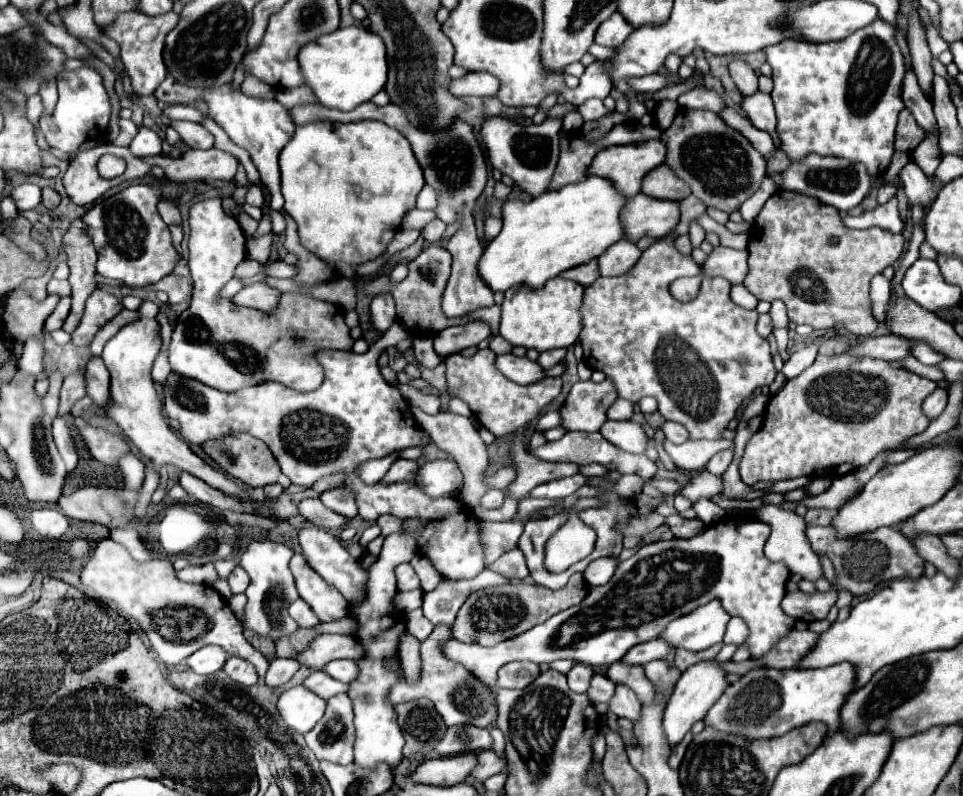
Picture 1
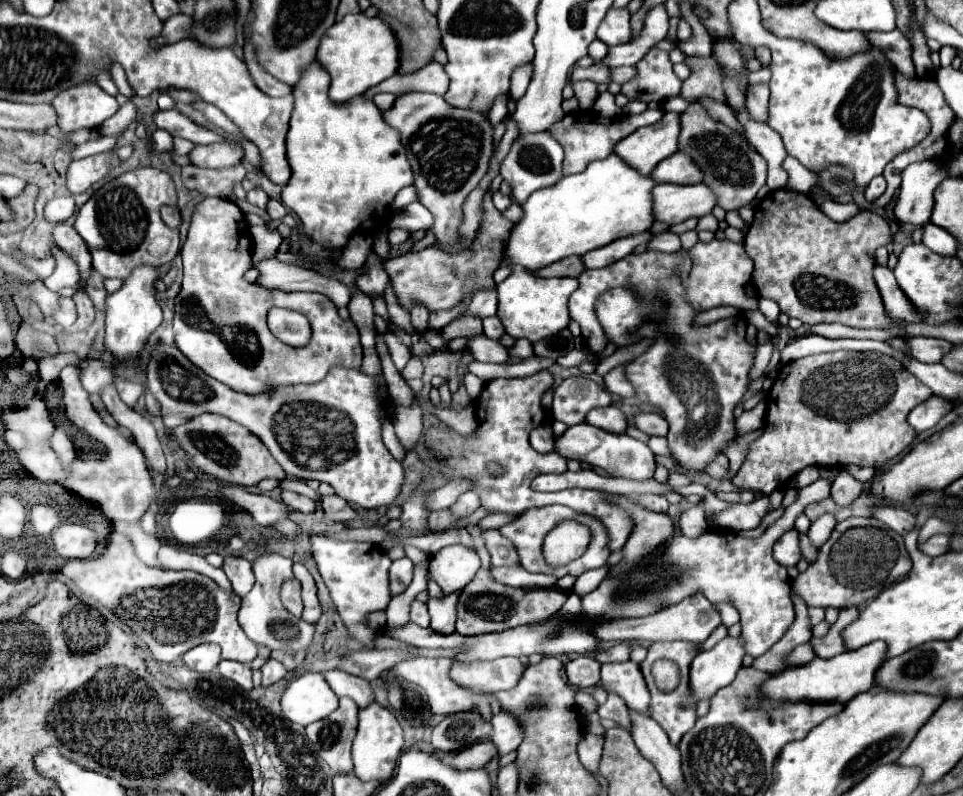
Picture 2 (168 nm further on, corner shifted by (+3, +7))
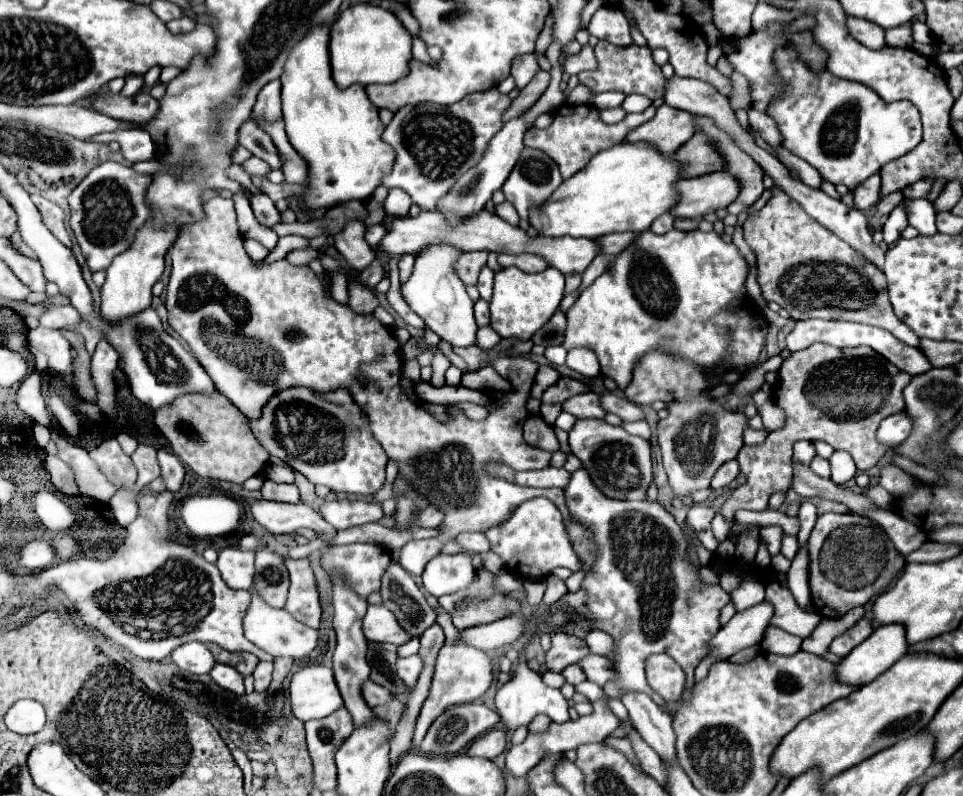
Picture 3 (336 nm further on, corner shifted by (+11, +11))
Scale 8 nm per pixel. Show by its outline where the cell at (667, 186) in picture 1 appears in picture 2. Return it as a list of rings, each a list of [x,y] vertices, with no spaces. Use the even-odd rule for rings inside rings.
[[[675,152],[673,156],[659,162],[651,176],[657,182],[669,184],[697,184],[703,180],[697,164],[693,164],[693,160],[689,160],[689,156],[685,156],[683,152]]]

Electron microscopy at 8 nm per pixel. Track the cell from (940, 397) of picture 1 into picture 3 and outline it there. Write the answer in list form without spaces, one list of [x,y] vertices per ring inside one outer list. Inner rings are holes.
[[[899,412],[899,414],[893,414],[893,416],[889,416],[881,422],[881,426],[877,430],[877,438],[883,444],[895,448],[895,446],[903,444],[909,438],[911,430],[913,430],[911,416],[907,412]]]

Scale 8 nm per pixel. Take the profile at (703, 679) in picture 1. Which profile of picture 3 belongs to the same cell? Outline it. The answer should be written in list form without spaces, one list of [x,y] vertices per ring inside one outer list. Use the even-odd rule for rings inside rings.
[[[761,602],[747,608],[745,612],[737,612],[729,620],[729,624],[725,624],[713,636],[713,640],[709,640],[707,658],[727,660],[739,650],[759,644],[765,634],[765,628],[769,626],[771,616],[773,616],[773,606],[769,602]]]

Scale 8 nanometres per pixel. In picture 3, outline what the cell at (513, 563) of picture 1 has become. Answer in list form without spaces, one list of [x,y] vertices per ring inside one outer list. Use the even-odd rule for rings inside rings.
[[[463,532],[463,534],[457,536],[457,542],[469,552],[483,554],[483,552],[491,550],[491,544],[489,544],[489,540],[483,532]]]

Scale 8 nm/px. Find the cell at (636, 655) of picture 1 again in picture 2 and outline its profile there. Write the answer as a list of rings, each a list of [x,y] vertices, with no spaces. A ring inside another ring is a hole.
[[[617,642],[617,644],[611,644],[609,648],[599,648],[593,654],[593,658],[599,660],[601,664],[605,664],[605,662],[625,662],[629,658],[629,644]]]

